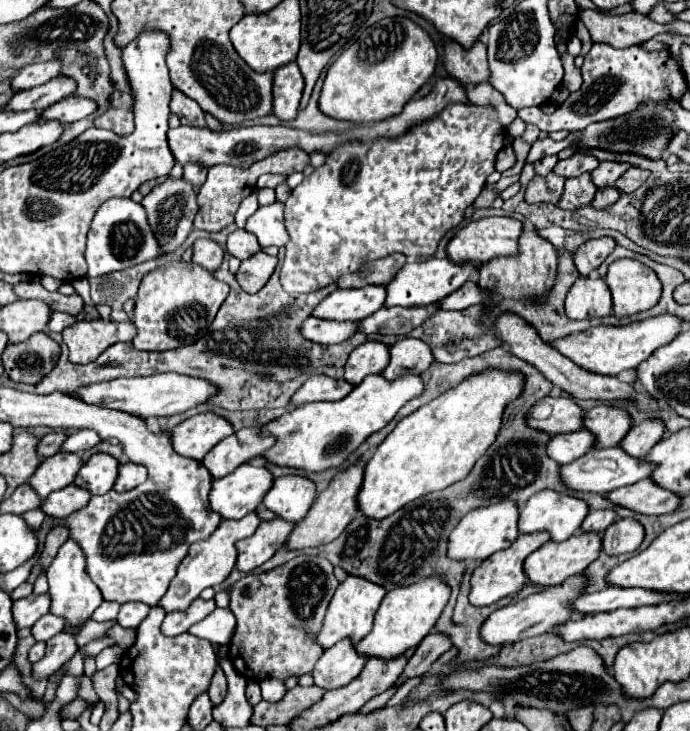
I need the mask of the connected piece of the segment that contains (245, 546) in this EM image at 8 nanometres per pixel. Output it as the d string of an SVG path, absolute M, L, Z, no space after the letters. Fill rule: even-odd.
M272 519L268 523L260 523L260 527L252 537L236 543L238 549L236 569L250 573L256 567L260 567L286 543L292 527L294 525L284 519Z

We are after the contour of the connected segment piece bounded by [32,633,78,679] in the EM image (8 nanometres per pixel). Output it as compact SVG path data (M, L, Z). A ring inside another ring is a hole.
M58 633L46 641L46 655L32 663L32 677L34 679L48 679L54 671L58 671L72 655L78 651L72 633Z

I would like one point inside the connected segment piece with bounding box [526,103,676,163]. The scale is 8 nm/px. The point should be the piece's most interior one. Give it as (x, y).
(646, 132)

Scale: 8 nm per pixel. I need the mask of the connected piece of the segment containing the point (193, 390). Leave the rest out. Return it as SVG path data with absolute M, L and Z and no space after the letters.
M162 373L162 375L150 375L150 377L122 377L114 381L104 383L92 383L88 387L78 387L76 395L78 399L84 399L84 403L132 413L134 417L148 419L148 417L164 417L164 415L176 415L182 413L194 405L206 403L208 397L216 393L216 387L212 387L204 379L188 377L188 375L176 375L176 373Z

